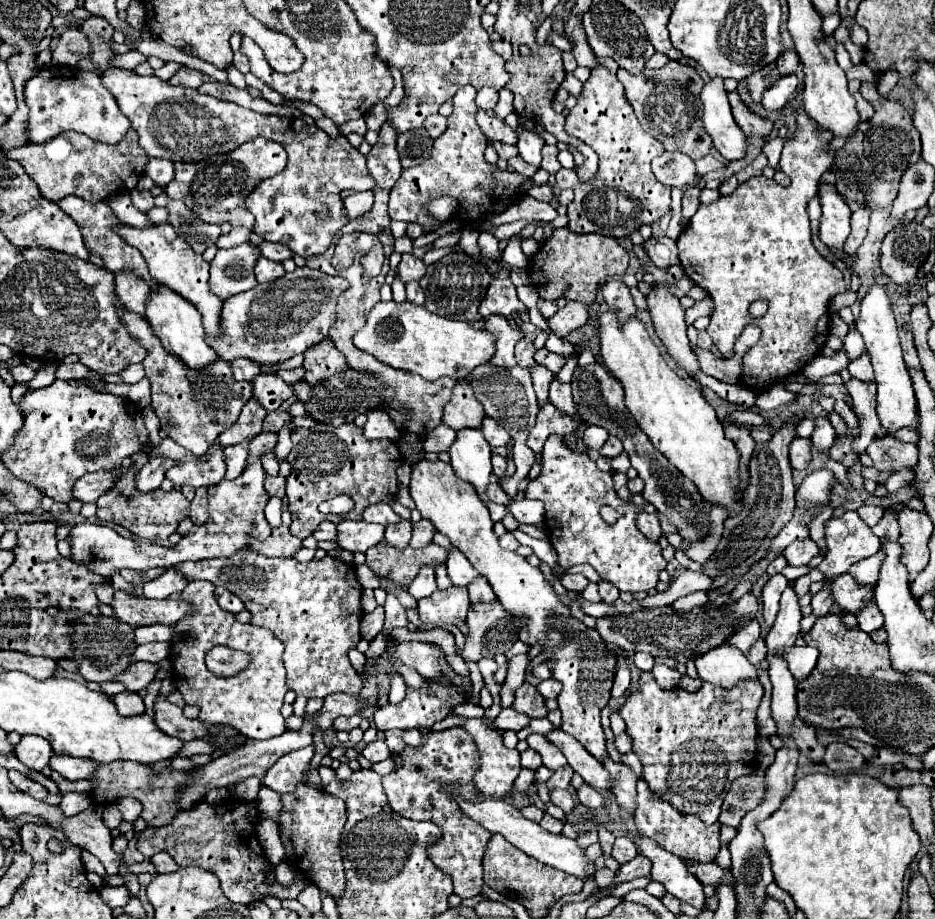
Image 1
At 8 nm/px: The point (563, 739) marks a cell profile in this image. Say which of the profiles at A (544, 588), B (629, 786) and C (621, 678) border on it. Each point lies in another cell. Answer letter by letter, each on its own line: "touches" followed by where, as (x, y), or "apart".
A: touches (581, 744)
B: touches (608, 773)
C: apart

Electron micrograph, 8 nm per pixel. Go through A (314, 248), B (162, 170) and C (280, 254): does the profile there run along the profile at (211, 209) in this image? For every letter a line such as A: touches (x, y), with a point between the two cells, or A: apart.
A: touches (260, 182)
B: touches (173, 175)
C: apart

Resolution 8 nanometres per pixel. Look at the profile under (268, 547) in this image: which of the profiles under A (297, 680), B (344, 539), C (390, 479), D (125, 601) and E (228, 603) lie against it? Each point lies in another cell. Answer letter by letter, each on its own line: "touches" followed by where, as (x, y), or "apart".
A: touches (267, 556)
B: apart
C: touches (295, 535)
D: apart
E: apart

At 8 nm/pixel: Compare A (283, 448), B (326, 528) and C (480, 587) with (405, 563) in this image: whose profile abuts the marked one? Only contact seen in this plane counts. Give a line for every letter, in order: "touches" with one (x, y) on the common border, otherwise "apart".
A: apart
B: apart
C: apart

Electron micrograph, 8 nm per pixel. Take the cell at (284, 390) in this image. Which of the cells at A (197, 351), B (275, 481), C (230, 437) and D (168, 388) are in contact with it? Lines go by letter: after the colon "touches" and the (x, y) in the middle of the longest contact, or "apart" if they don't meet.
A: apart
B: apart
C: touches (259, 403)
D: touches (251, 389)

